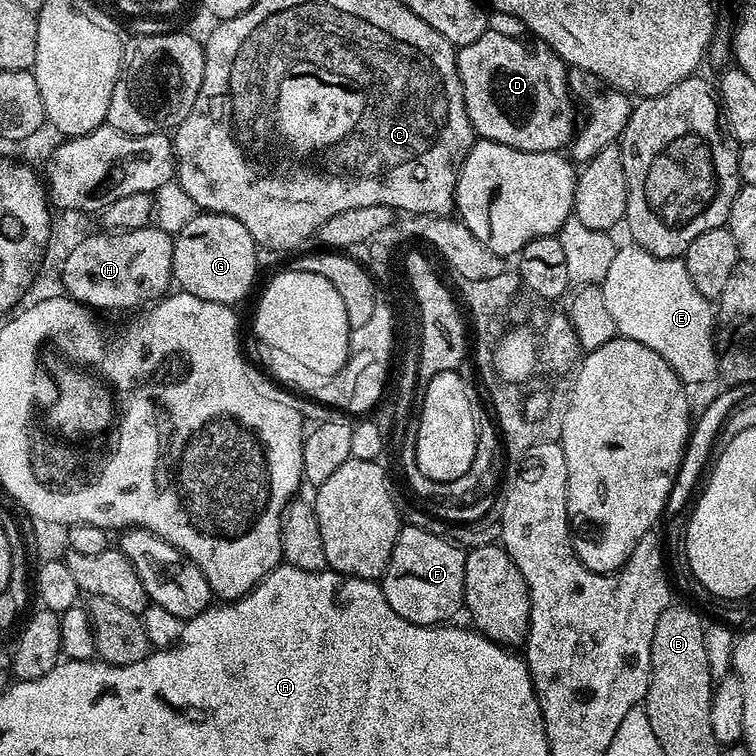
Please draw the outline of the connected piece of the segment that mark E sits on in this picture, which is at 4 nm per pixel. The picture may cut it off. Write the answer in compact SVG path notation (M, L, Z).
M631 242L625 244L625 248L624 245L617 247L614 260L600 283L605 305L614 318L617 333L623 339L650 346L650 350L654 350L654 354L663 358L685 385L710 383L716 376L716 344L712 341L713 301L698 294L694 282L690 282L690 274L683 259L658 258L646 250L637 248Z

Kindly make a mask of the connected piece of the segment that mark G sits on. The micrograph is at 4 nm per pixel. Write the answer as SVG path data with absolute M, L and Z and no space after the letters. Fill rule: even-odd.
M201 211L175 233L172 242L172 279L181 292L189 292L210 302L236 306L256 280L256 252L256 239L250 230L246 230L246 226L242 226L242 222L238 222L238 218L230 218L221 212Z

